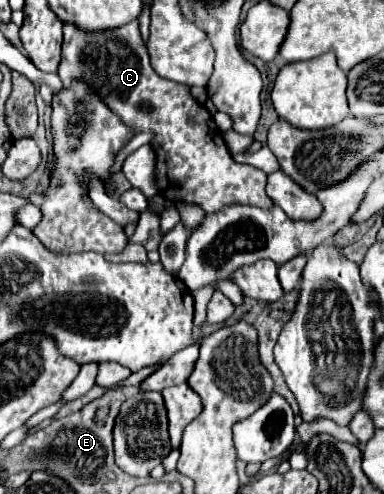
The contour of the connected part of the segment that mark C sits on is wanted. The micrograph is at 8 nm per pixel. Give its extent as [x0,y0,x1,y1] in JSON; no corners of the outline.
[58,21,272,213]

